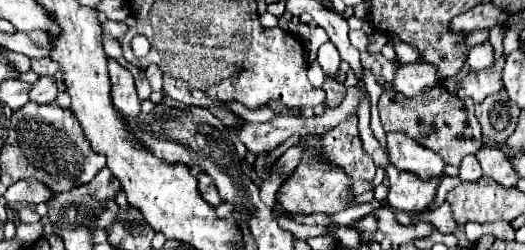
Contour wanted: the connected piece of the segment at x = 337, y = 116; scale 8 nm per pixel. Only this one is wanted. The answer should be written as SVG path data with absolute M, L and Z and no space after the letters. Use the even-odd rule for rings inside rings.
M356 86L348 88L348 94L344 98L344 102L336 108L326 108L324 114L320 116L312 116L312 118L294 118L294 116L274 116L270 122L264 122L264 124L250 124L246 122L242 128L238 128L238 136L240 140L244 142L244 146L248 148L248 152L252 152L254 156L258 154L264 154L264 152L272 152L276 146L284 144L290 136L306 136L306 134L324 134L324 130L340 124L344 118L356 114L356 106L360 102L360 90Z

